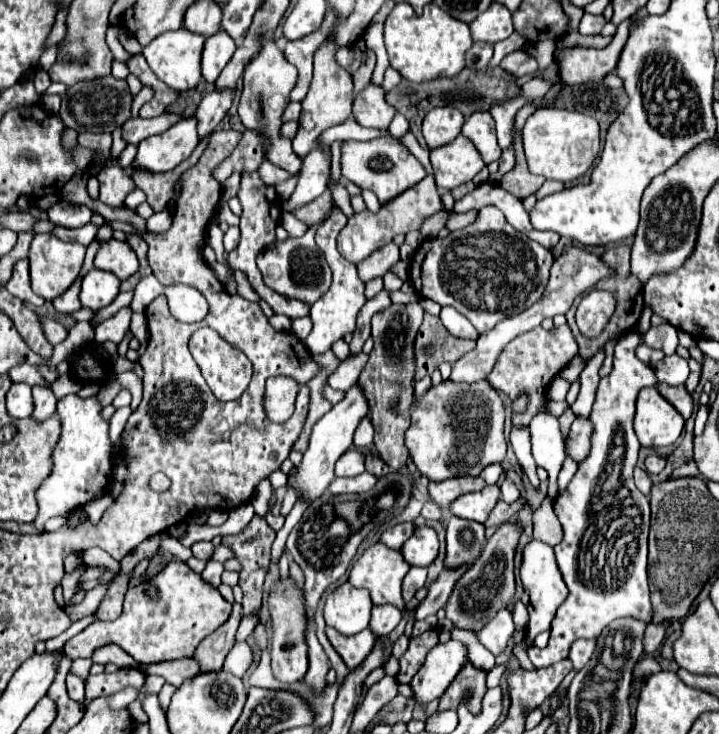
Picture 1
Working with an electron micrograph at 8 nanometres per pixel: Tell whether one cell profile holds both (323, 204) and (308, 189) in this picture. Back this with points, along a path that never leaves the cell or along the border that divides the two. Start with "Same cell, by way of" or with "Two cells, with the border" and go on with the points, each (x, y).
Two cells, with the border (290, 213), (292, 209), (314, 201), (314, 199), (317, 199), (328, 190)

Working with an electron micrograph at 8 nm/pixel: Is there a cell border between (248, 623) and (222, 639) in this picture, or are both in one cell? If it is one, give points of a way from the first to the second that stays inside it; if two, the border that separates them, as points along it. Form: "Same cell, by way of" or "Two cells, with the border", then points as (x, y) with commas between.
Two cells, with the border (236, 644), (235, 636), (240, 625), (240, 622), (243, 619), (243, 615)

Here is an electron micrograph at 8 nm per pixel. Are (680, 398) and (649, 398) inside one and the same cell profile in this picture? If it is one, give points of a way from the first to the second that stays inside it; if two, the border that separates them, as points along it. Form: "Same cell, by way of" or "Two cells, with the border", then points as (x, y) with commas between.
Two cells, with the border (656, 386), (660, 395), (665, 397), (685, 420)

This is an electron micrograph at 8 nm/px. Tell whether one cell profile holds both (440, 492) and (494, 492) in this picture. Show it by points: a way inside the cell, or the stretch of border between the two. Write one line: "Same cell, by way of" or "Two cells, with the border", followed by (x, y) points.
Two cells, with the border (447, 510), (454, 502), (454, 499), (466, 493), (480, 492), (487, 485)

